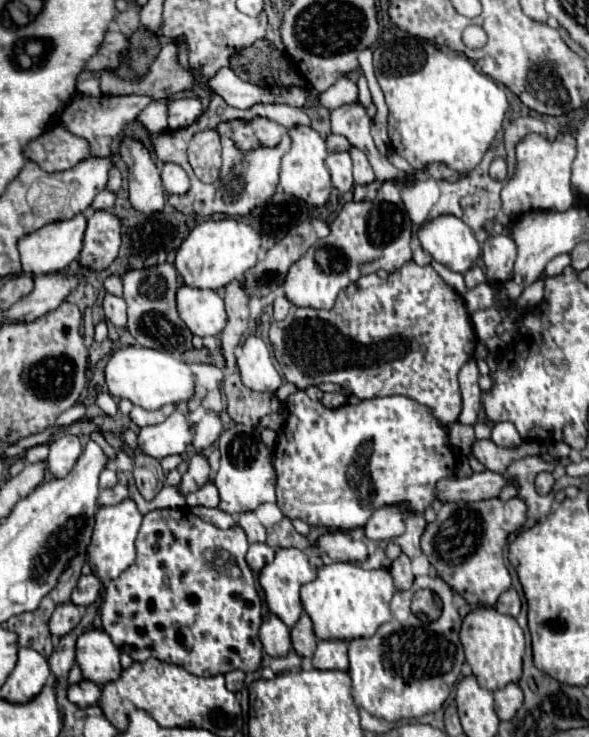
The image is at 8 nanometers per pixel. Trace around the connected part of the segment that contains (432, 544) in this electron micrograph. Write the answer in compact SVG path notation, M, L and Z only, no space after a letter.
M518 496L512 500L480 500L442 504L434 522L426 524L420 546L438 576L450 584L470 606L494 606L498 596L510 588L510 574L504 566L504 546L508 532L516 532L526 522L526 504Z

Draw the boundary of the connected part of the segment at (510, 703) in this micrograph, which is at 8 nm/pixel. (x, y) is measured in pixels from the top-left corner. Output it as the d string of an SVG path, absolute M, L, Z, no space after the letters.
M508 684L502 690L494 690L494 708L500 720L512 720L522 706L522 690L518 684Z

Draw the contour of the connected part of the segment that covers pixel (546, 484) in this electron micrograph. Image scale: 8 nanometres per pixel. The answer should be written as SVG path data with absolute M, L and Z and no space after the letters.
M540 472L536 476L536 490L538 490L538 494L548 494L552 490L552 486L554 486L554 478L552 478L550 472Z

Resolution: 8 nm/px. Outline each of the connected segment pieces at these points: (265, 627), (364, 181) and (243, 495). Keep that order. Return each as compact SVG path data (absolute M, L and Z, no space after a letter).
M264 614L260 624L260 640L262 650L270 656L286 656L290 650L290 630L288 626L274 614Z
M352 148L350 156L352 156L352 162L354 162L354 184L360 184L360 186L372 184L374 172L372 172L372 166L370 166L366 154L360 152L358 148Z
M234 424L220 436L220 468L214 478L218 488L218 508L228 514L256 510L264 502L276 502L276 472L272 466L272 450L262 442L260 432L252 426Z

